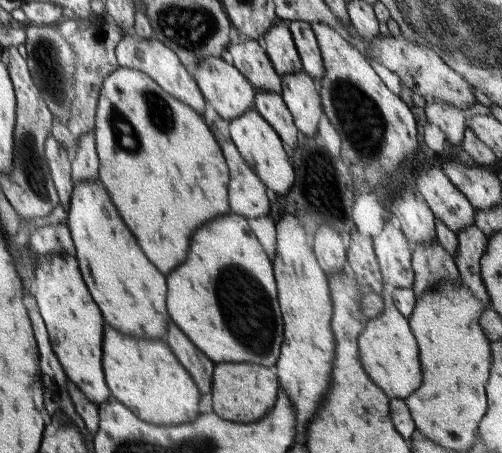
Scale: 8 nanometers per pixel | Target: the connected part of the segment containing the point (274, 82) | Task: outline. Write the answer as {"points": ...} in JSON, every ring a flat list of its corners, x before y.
{"points":[[242,38,236,44,229,44,227,51,232,55,232,65,244,76,254,90,267,91,268,93,275,93,282,95,282,80,275,72,271,61,268,59,265,50,257,41]]}

